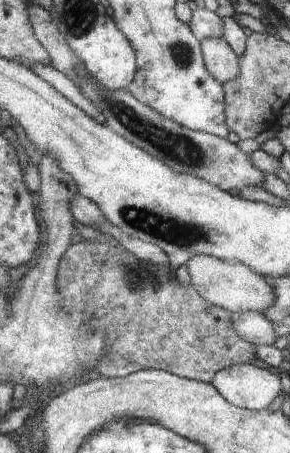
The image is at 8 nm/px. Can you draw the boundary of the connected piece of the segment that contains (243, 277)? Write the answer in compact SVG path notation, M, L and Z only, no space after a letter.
M209 255L193 256L185 263L191 276L191 284L205 300L229 312L265 312L273 302L273 290L267 278L253 272L249 266L231 260L219 260Z

